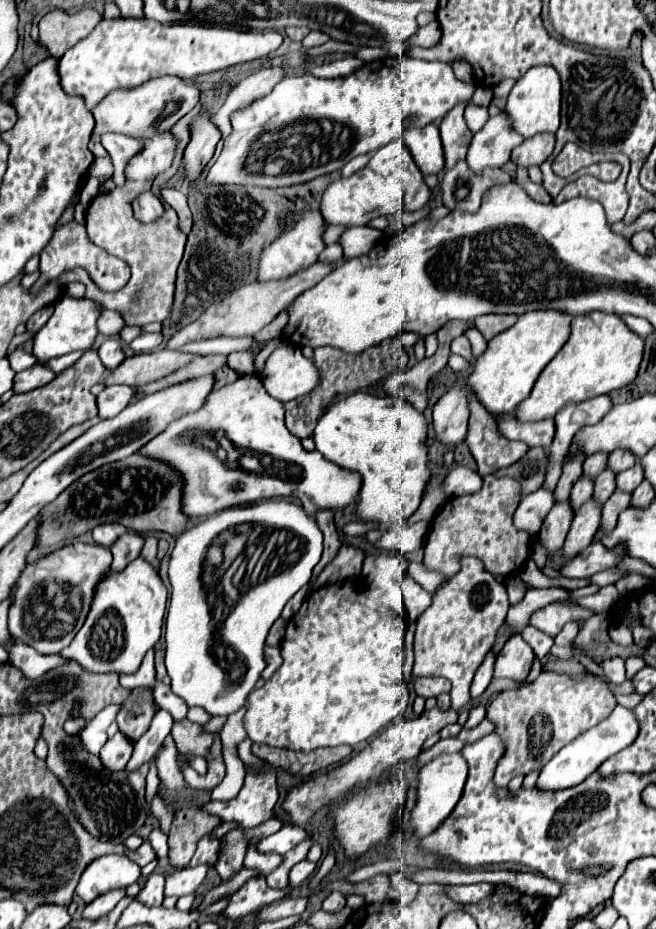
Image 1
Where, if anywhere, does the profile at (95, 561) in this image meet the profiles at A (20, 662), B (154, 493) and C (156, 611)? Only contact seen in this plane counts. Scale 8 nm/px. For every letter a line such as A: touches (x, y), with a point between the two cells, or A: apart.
A: touches (36, 649)
B: touches (60, 545)
C: touches (88, 610)

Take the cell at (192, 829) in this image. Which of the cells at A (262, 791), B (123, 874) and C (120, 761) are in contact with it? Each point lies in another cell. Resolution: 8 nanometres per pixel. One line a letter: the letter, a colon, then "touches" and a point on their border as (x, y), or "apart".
A: touches (209, 814)
B: apart
C: apart

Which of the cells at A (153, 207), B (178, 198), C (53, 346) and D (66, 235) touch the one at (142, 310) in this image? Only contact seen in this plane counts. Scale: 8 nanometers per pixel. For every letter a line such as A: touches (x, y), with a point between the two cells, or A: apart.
A: touches (137, 218)
B: touches (178, 217)
C: touches (95, 300)
D: touches (108, 254)

